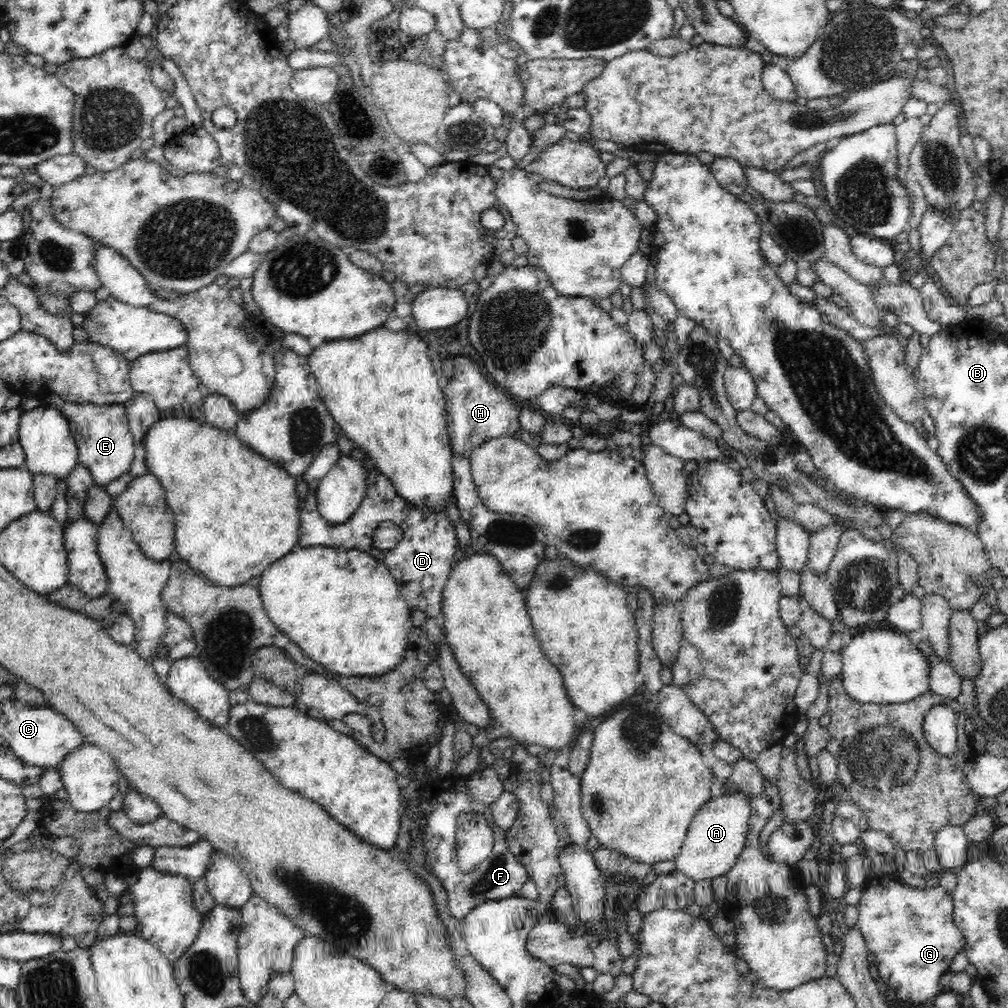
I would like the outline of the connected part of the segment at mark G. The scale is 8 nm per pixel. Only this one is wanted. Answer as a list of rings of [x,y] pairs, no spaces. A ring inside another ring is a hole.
[[[874,876],[862,888],[857,926],[874,954],[879,980],[894,990],[894,995],[910,1004],[925,1003],[938,995],[942,976],[948,972],[952,959],[963,948],[964,941],[953,920],[954,899],[941,887],[912,887],[893,876]]]

